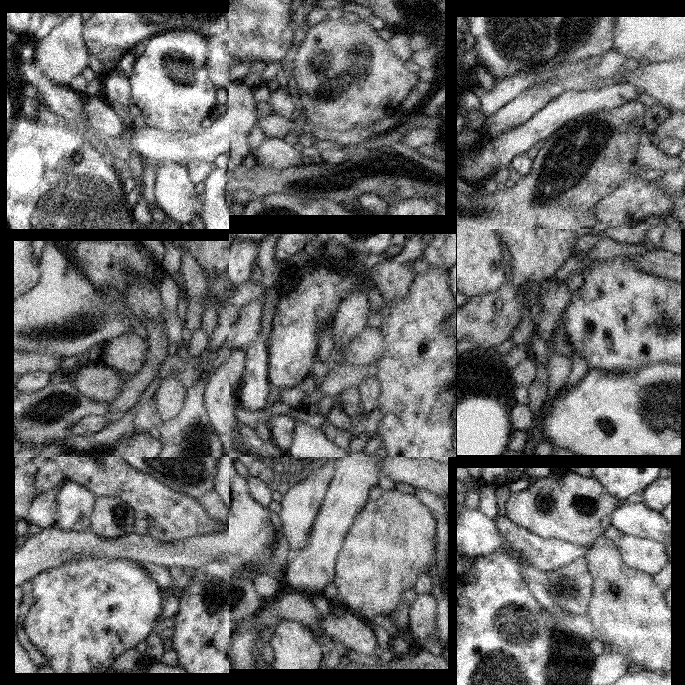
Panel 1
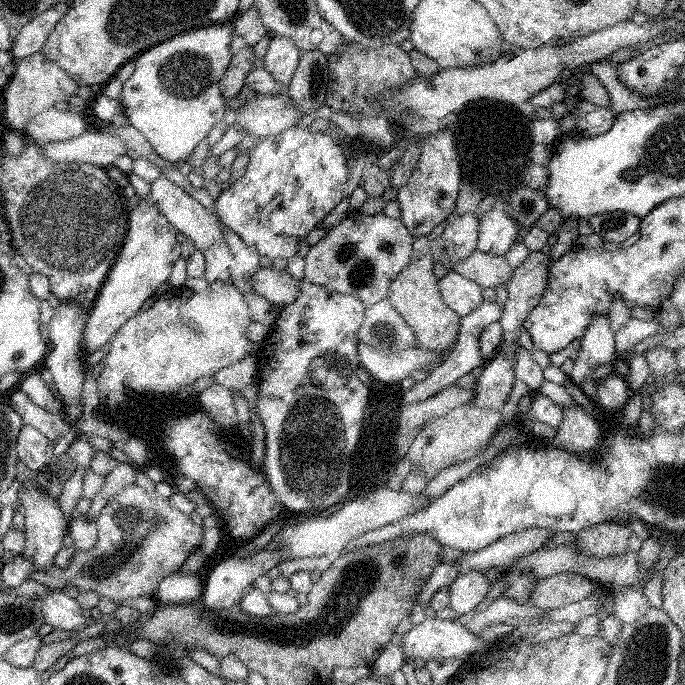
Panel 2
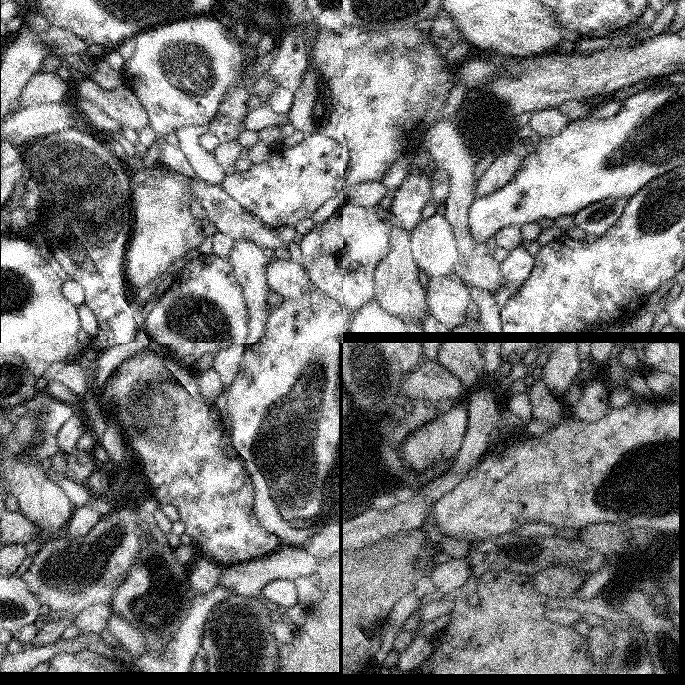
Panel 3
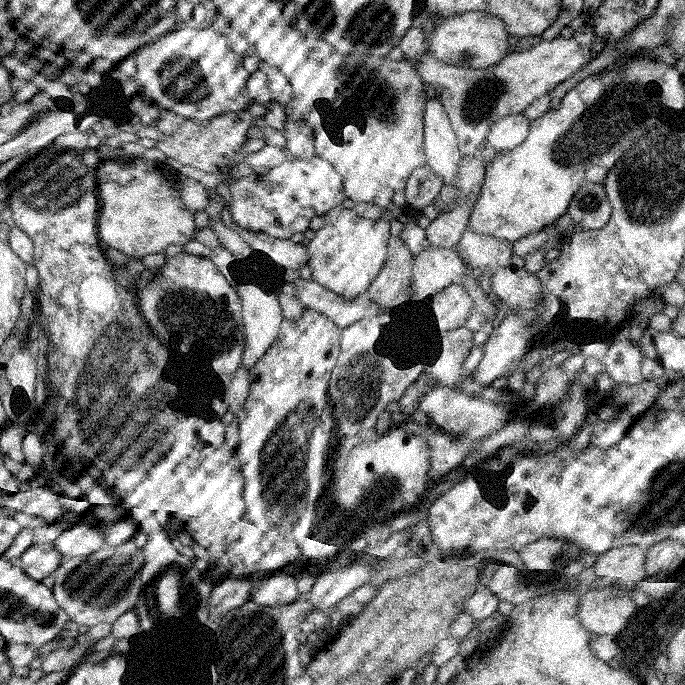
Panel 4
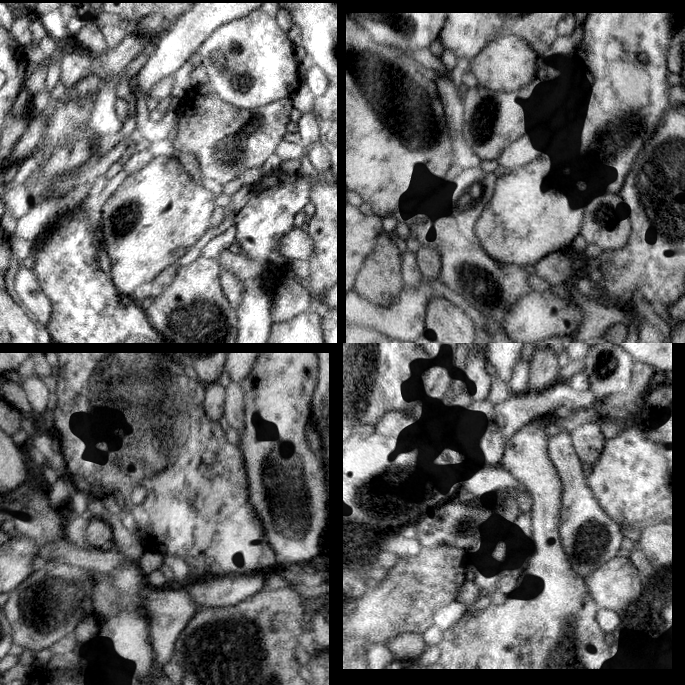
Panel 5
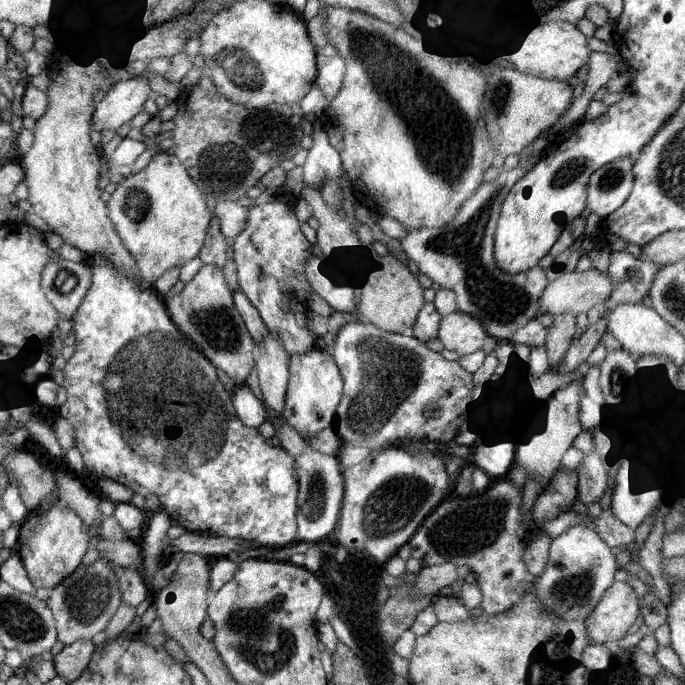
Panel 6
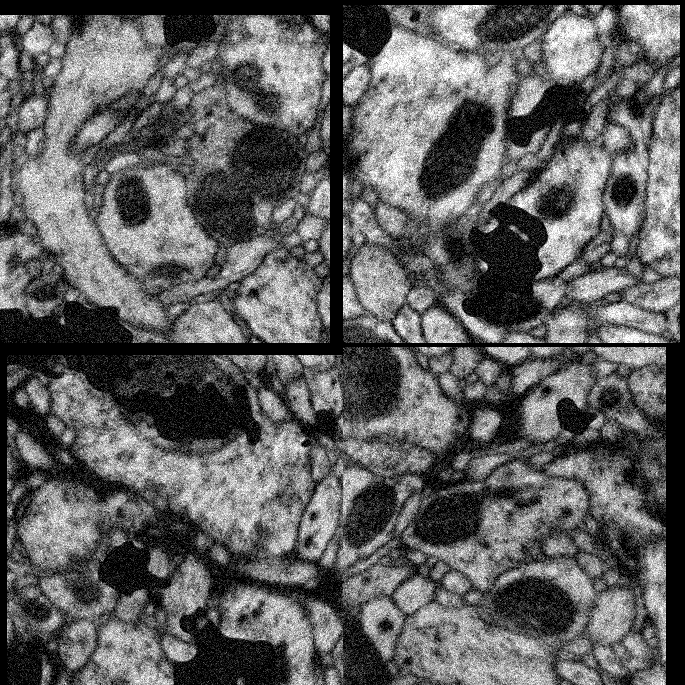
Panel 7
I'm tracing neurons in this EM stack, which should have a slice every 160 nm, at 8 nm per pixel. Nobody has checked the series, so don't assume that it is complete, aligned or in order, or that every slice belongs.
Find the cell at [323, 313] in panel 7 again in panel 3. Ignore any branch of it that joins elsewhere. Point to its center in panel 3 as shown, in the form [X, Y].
[223, 210]

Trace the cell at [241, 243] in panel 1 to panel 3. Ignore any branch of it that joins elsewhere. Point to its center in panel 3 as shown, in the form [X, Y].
[658, 130]

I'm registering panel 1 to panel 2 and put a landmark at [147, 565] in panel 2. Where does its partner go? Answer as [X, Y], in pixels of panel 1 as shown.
[342, 112]

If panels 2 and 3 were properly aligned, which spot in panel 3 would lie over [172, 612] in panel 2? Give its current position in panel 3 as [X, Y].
[141, 624]

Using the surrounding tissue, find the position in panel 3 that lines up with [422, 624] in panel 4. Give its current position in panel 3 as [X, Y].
[389, 591]

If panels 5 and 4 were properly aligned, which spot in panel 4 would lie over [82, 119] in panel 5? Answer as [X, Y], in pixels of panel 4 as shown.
[45, 121]

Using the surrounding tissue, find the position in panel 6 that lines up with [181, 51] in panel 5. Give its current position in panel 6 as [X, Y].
[167, 65]

